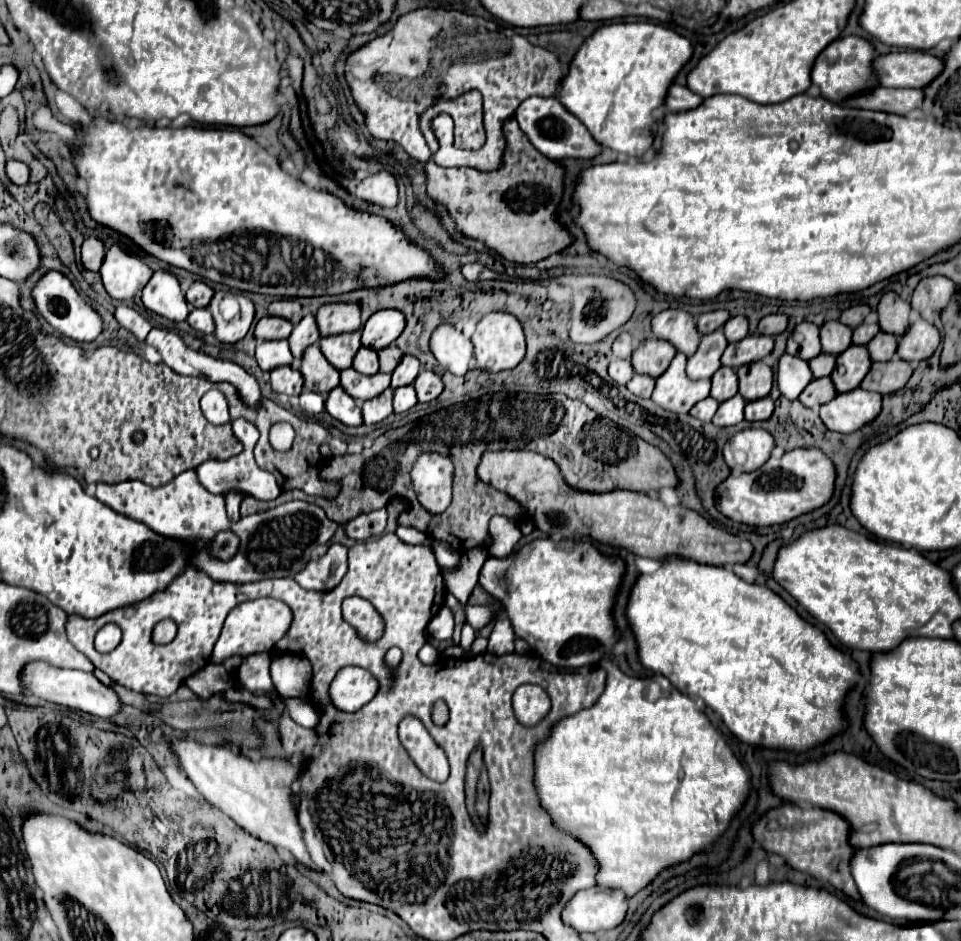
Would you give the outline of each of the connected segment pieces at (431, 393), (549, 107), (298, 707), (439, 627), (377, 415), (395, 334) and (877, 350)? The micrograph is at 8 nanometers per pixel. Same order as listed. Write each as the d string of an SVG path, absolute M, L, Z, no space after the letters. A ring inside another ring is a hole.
M421 370L417 380L413 382L419 402L431 402L435 400L441 392L443 392L443 380L439 374L431 372L431 370Z
M527 98L521 102L521 106L515 112L515 120L519 122L521 130L527 134L531 144L545 154L551 160L561 160L561 158L583 158L591 160L601 154L603 146L591 136L591 132L583 126L583 122L573 116L563 104L555 98Z
M283 698L283 702L287 706L289 716L297 724L301 724L305 728L315 728L317 726L317 722L319 722L319 710L313 704L307 704L301 698Z
M443 606L429 624L429 636L437 640L449 640L453 634L453 610Z
M387 388L381 396L363 402L363 420L365 424L377 424L393 414L393 388Z
M383 310L375 312L363 328L363 346L371 350L381 350L393 344L405 328L403 314L399 310Z
M879 332L879 336L875 336L875 340L871 340L871 344L867 344L867 350L869 350L873 362L889 362L895 358L897 346L899 346L899 338L895 334Z

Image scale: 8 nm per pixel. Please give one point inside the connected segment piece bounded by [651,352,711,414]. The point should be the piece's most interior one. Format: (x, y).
(675, 391)

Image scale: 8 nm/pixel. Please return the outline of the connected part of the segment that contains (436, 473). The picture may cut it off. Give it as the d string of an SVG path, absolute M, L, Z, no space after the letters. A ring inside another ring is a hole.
M423 452L411 470L413 488L421 506L431 514L441 514L451 504L453 462L439 452Z

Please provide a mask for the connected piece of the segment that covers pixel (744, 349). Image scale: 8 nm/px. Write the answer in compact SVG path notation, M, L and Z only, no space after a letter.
M745 336L739 342L733 342L727 346L723 354L723 366L741 368L743 364L757 362L771 354L773 350L773 338L771 336Z

